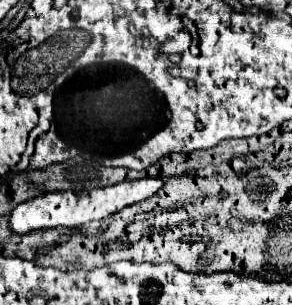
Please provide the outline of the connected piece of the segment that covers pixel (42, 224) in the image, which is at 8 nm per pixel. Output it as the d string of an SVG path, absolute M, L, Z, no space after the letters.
M146 177L146 179L138 179L138 181L124 181L124 183L116 183L110 187L90 189L90 193L86 193L82 197L76 195L74 191L44 193L40 197L34 197L34 199L20 203L10 215L10 227L12 227L12 231L16 231L20 235L26 235L26 233L36 231L36 229L48 229L48 227L78 227L82 223L114 215L132 203L144 201L144 199L152 197L162 185L164 185L162 179Z

